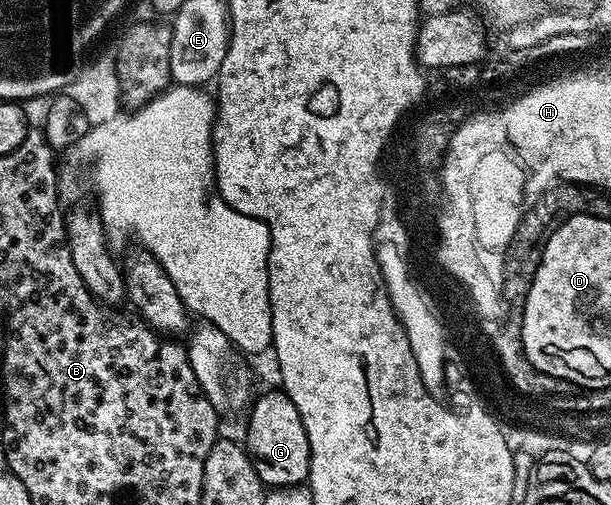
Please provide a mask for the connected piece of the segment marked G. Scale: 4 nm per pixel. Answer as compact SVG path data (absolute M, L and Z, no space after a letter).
M275 387L259 397L257 394L249 406L249 413L244 448L250 454L263 485L270 489L301 486L310 476L310 444L300 411L296 411L296 403L292 403L285 391Z

